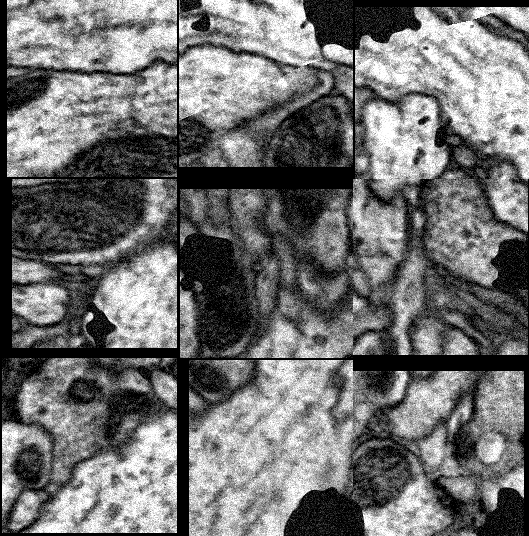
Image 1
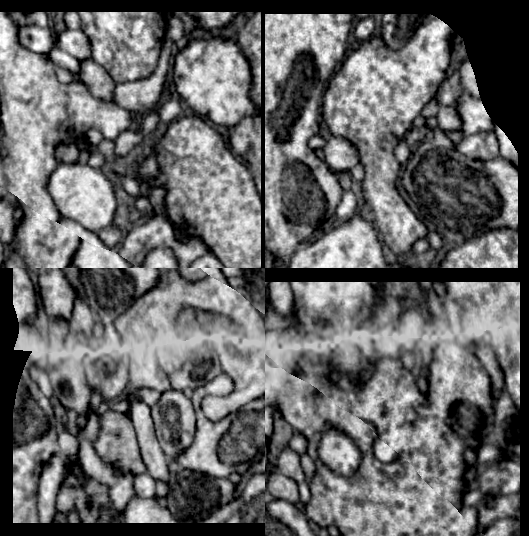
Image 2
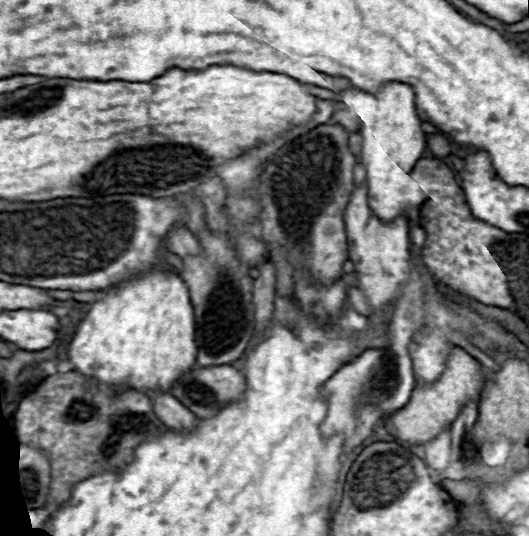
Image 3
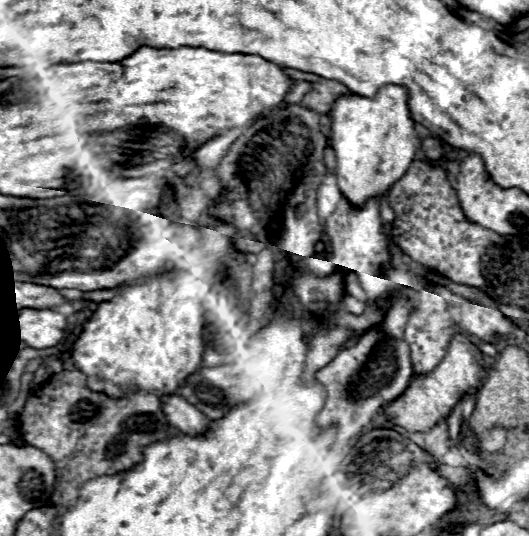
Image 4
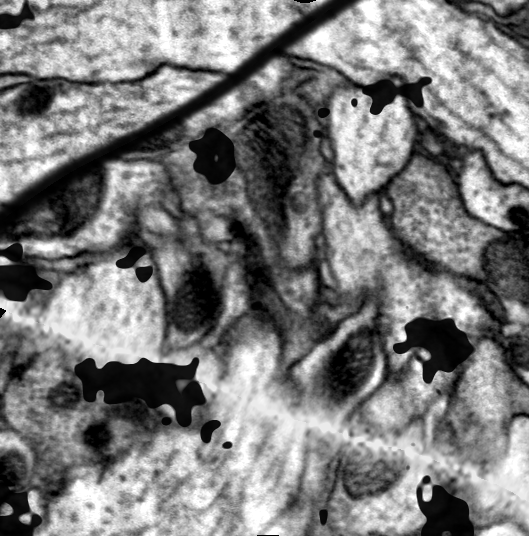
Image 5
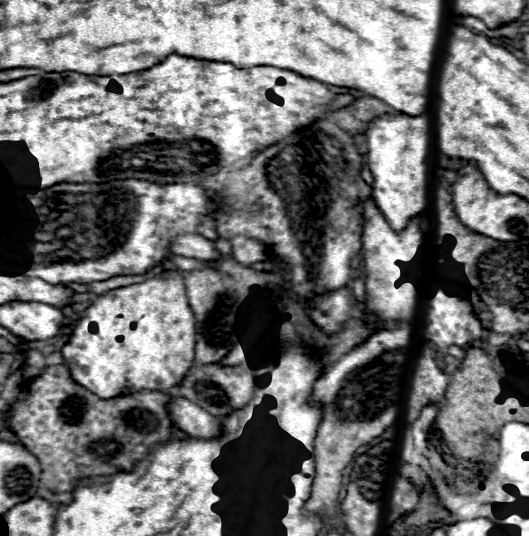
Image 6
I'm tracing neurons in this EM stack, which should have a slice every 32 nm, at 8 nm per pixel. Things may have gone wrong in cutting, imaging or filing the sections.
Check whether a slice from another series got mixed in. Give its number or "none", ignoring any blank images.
2

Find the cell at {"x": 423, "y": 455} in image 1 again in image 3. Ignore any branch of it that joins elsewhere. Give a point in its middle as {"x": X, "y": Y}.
{"x": 439, "y": 454}

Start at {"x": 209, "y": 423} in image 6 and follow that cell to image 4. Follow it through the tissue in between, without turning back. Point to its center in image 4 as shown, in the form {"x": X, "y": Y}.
{"x": 179, "y": 413}

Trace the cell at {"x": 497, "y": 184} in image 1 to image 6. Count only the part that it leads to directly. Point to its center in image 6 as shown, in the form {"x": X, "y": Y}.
{"x": 508, "y": 219}

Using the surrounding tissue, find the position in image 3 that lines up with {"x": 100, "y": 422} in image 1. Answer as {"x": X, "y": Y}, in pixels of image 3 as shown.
{"x": 99, "y": 441}

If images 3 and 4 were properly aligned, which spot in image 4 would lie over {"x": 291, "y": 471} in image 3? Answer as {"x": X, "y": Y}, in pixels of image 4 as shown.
{"x": 299, "y": 468}

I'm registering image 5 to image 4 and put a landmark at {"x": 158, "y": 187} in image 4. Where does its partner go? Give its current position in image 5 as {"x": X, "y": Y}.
{"x": 155, "y": 174}

